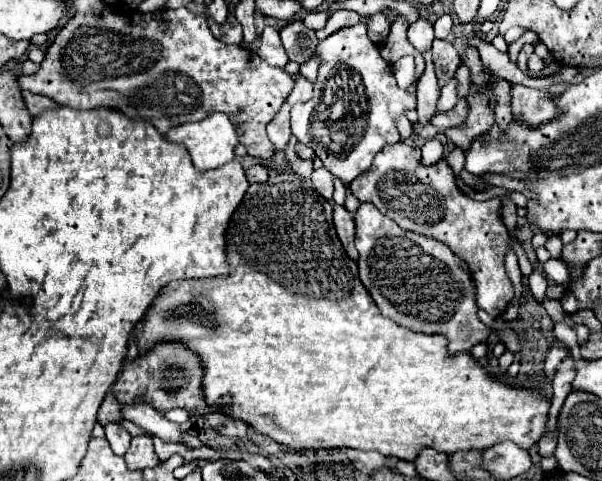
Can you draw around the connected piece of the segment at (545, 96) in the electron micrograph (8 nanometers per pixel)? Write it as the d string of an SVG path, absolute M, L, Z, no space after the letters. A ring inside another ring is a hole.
M512 85L512 115L514 119L520 119L528 127L538 127L542 123L548 123L548 119L558 119L562 111L554 105L552 93L542 89L530 89L524 85Z

